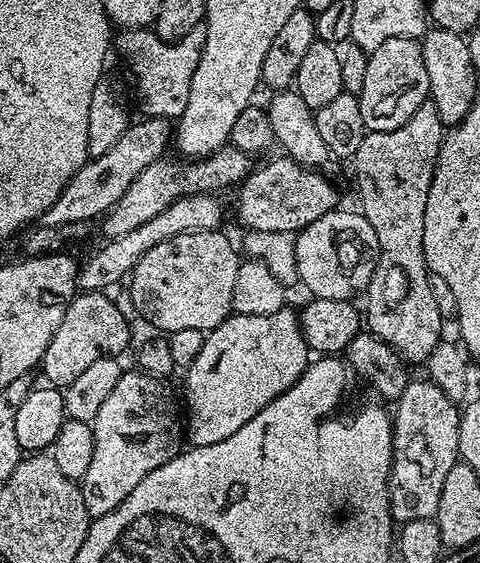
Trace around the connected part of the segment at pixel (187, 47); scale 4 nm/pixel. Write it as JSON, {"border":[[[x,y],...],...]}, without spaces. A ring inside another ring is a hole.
{"border":[[[206,23],[193,26],[189,34],[180,40],[162,40],[154,34],[135,34],[127,44],[127,64],[131,67],[131,76],[135,79],[135,96],[139,99],[139,108],[144,117],[159,116],[168,122],[185,114],[185,106],[189,106],[189,86],[193,86],[193,70],[197,70],[197,62],[201,62],[201,50],[205,50],[207,41]]]}

